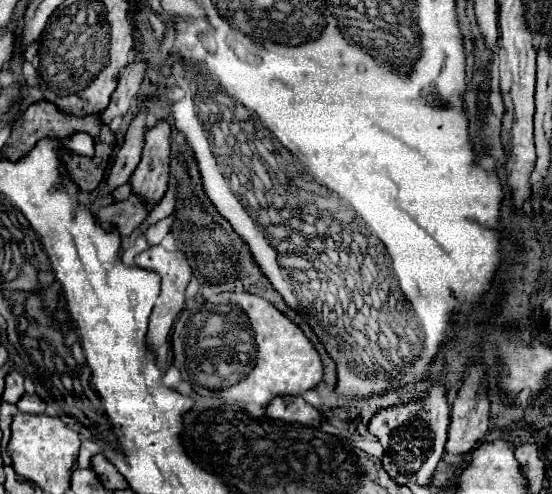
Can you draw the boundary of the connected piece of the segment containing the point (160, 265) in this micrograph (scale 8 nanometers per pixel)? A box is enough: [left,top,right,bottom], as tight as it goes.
[134,245,192,351]

